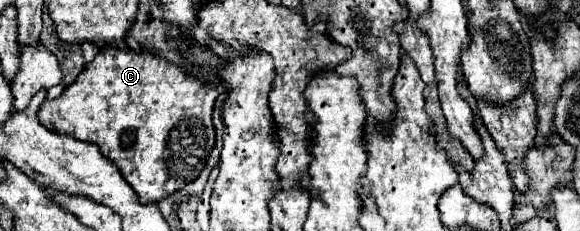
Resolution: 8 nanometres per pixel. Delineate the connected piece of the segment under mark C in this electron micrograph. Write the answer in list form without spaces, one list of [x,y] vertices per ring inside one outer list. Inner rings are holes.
[[[107,45],[99,49],[91,63],[85,65],[73,85],[69,85],[57,99],[41,105],[39,121],[53,133],[63,133],[97,145],[101,155],[117,165],[123,179],[135,189],[139,201],[145,205],[165,199],[201,173],[215,143],[215,129],[211,123],[213,103],[223,91],[223,85],[197,79],[195,75],[185,73],[179,65],[145,49],[137,53],[129,47]]]

